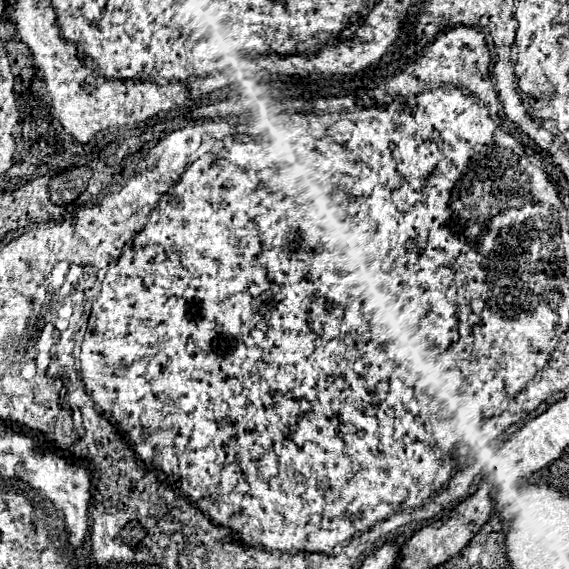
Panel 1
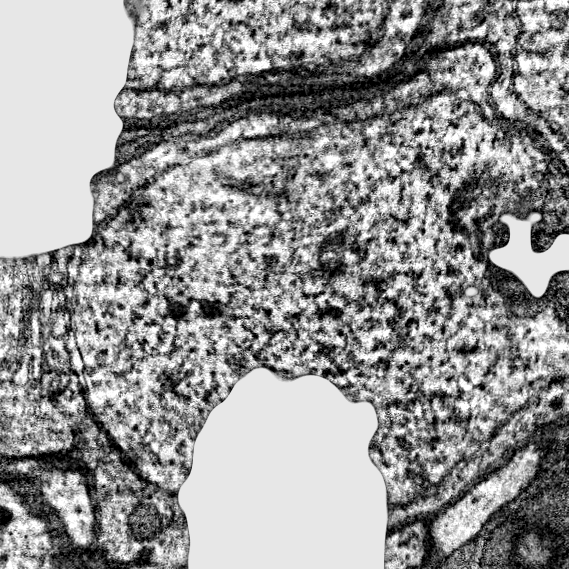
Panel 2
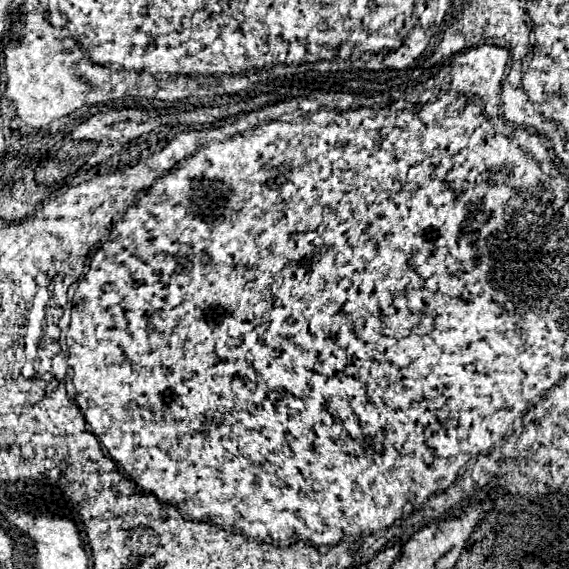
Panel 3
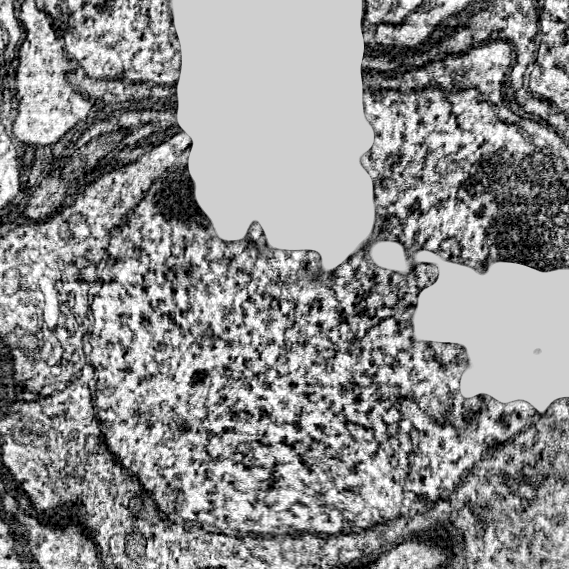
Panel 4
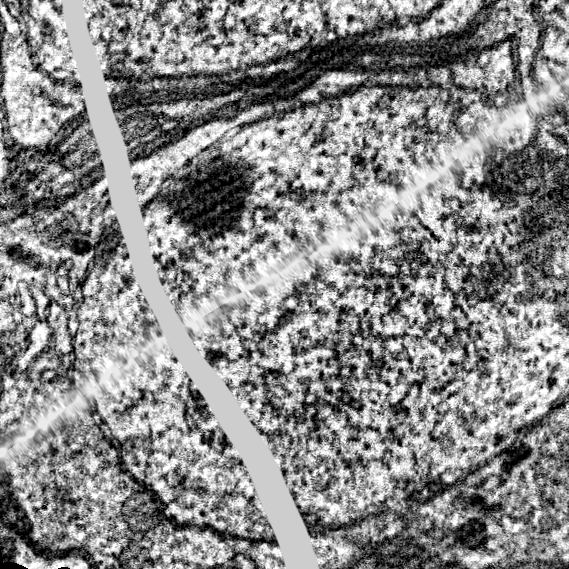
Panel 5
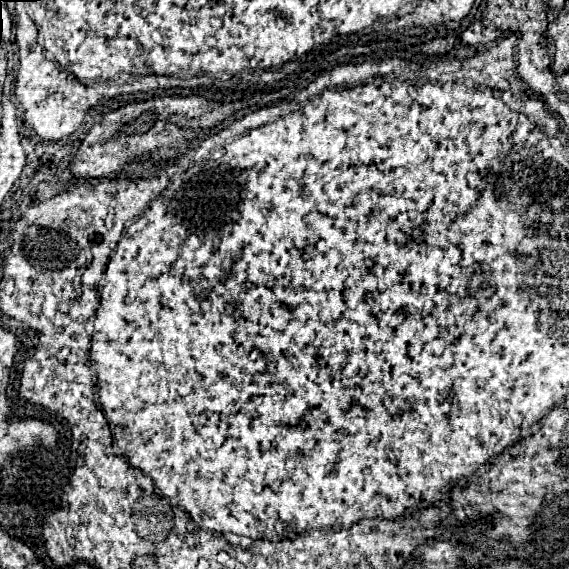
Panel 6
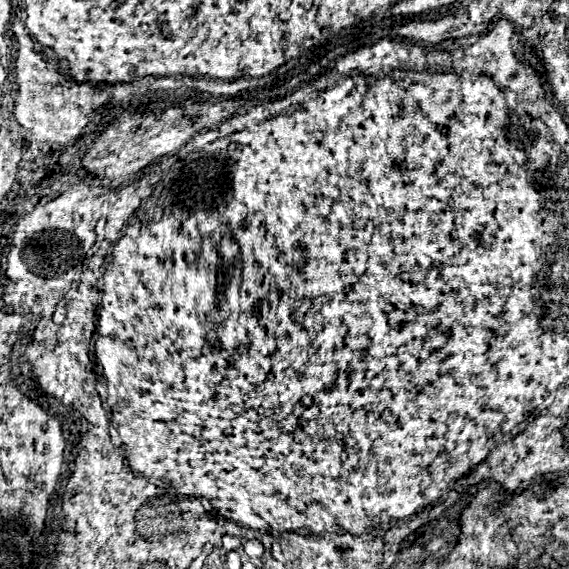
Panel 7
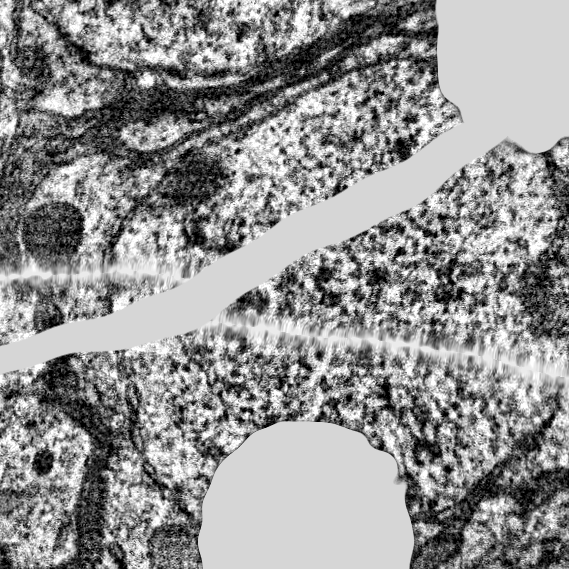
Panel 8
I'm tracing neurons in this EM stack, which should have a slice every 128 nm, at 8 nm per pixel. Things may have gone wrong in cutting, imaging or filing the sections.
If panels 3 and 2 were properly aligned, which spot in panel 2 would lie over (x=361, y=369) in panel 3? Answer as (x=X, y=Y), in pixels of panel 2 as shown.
(x=374, y=370)

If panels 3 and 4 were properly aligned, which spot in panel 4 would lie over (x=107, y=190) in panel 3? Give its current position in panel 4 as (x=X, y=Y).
(x=106, y=194)

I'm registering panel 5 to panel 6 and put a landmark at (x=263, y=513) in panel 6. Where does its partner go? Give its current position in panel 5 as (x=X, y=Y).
(x=256, y=514)

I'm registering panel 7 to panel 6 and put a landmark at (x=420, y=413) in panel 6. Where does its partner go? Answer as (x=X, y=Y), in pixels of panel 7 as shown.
(x=415, y=418)

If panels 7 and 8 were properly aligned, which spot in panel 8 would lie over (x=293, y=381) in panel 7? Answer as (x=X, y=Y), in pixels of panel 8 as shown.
(x=304, y=371)

